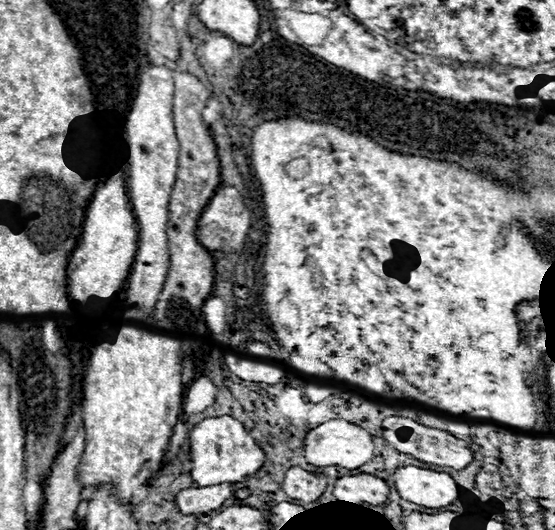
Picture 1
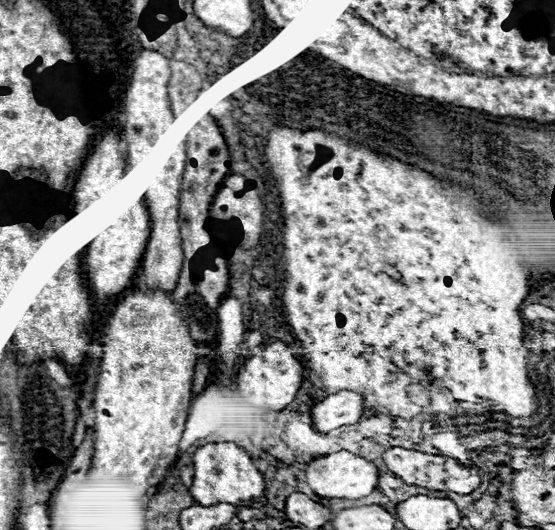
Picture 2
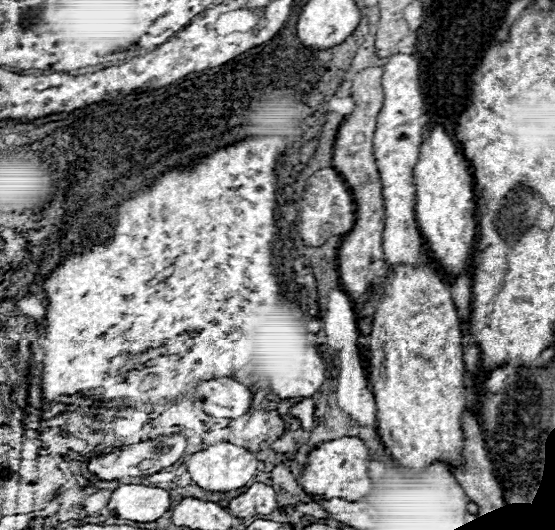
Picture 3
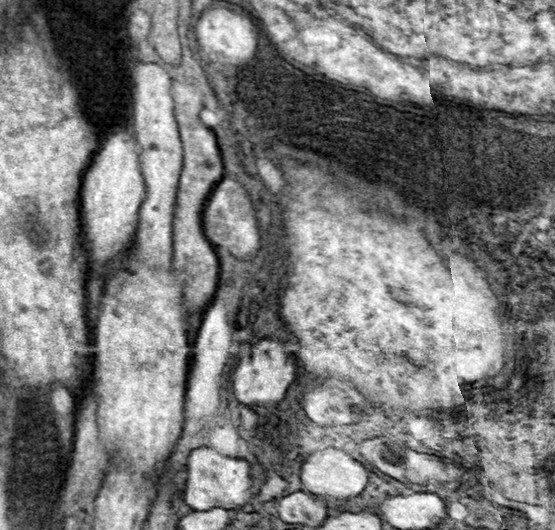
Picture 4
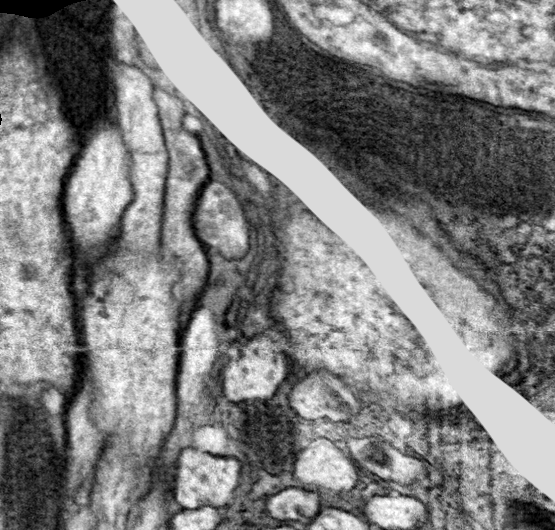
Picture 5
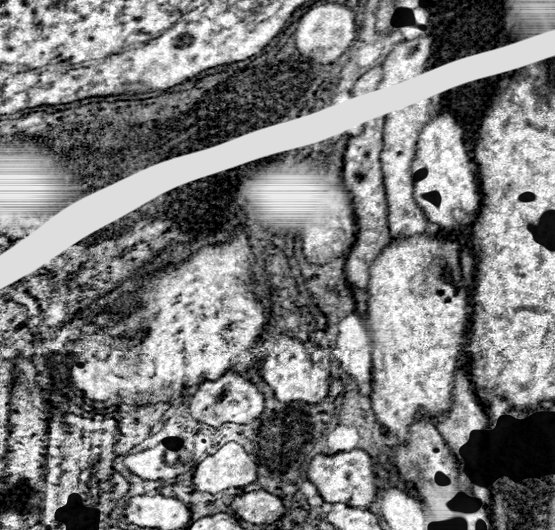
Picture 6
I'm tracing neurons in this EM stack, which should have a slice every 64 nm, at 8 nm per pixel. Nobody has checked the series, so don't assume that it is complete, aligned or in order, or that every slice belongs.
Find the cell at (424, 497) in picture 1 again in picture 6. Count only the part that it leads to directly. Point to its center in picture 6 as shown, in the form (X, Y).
(167, 513)

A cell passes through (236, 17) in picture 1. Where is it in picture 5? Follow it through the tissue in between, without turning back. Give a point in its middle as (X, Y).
(247, 17)

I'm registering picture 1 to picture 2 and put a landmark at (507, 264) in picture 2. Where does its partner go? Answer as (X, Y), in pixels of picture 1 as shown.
(497, 264)

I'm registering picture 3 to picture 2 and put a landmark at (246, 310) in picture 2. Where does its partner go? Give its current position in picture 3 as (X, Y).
(322, 297)

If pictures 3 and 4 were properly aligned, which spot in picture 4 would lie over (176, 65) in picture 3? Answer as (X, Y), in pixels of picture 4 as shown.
(379, 75)

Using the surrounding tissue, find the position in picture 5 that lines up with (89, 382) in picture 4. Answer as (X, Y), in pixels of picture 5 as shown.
(80, 380)

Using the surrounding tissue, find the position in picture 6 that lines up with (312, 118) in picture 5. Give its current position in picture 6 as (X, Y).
(253, 122)

